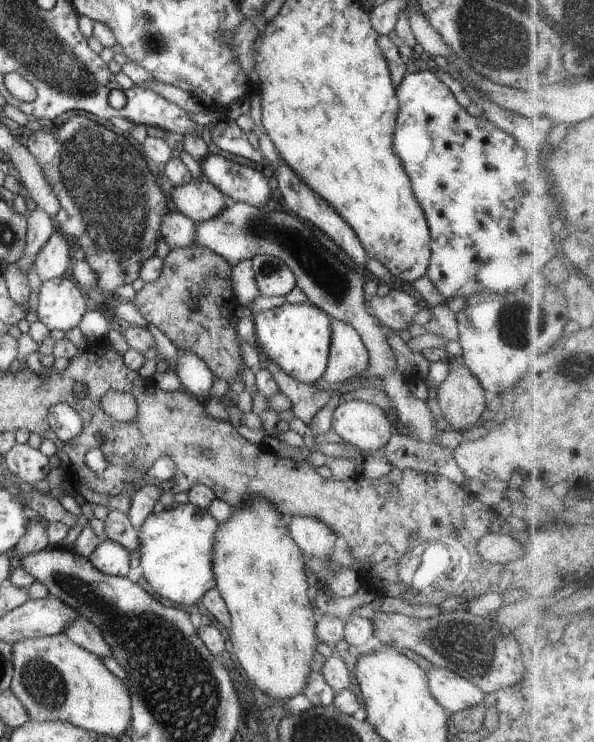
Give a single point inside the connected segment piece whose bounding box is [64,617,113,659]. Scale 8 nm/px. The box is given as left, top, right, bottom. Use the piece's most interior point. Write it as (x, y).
(83, 632)

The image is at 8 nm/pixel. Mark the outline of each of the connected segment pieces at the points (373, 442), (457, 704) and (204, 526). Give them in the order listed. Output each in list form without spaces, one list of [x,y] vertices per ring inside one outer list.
[[[362,400],[340,403],[333,413],[332,430],[360,451],[382,448],[394,433],[386,411]]]
[[[433,666],[426,674],[432,696],[450,715],[484,700],[485,693],[451,670]]]
[[[174,502],[167,509],[148,515],[137,533],[141,544],[140,568],[142,568],[144,578],[150,583],[154,592],[158,593],[158,596],[168,598],[174,604],[182,603],[184,606],[190,606],[215,586],[213,546],[216,544],[215,536],[218,527],[219,522],[207,510],[202,510],[190,502],[186,504]]]

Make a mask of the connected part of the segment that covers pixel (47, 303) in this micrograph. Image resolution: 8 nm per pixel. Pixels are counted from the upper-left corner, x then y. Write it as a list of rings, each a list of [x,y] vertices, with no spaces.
[[[66,276],[44,281],[38,291],[38,321],[51,331],[78,327],[86,314],[86,302],[80,293],[80,286]]]

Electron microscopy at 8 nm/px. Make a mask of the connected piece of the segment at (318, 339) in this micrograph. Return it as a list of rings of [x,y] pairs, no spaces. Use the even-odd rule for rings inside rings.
[[[288,302],[282,306],[273,309],[261,311],[252,315],[254,334],[256,336],[257,349],[263,359],[271,360],[284,370],[290,378],[304,382],[306,386],[316,386],[318,378],[324,374],[327,367],[329,350],[331,345],[331,317],[329,317],[321,308],[313,304],[293,305]]]

